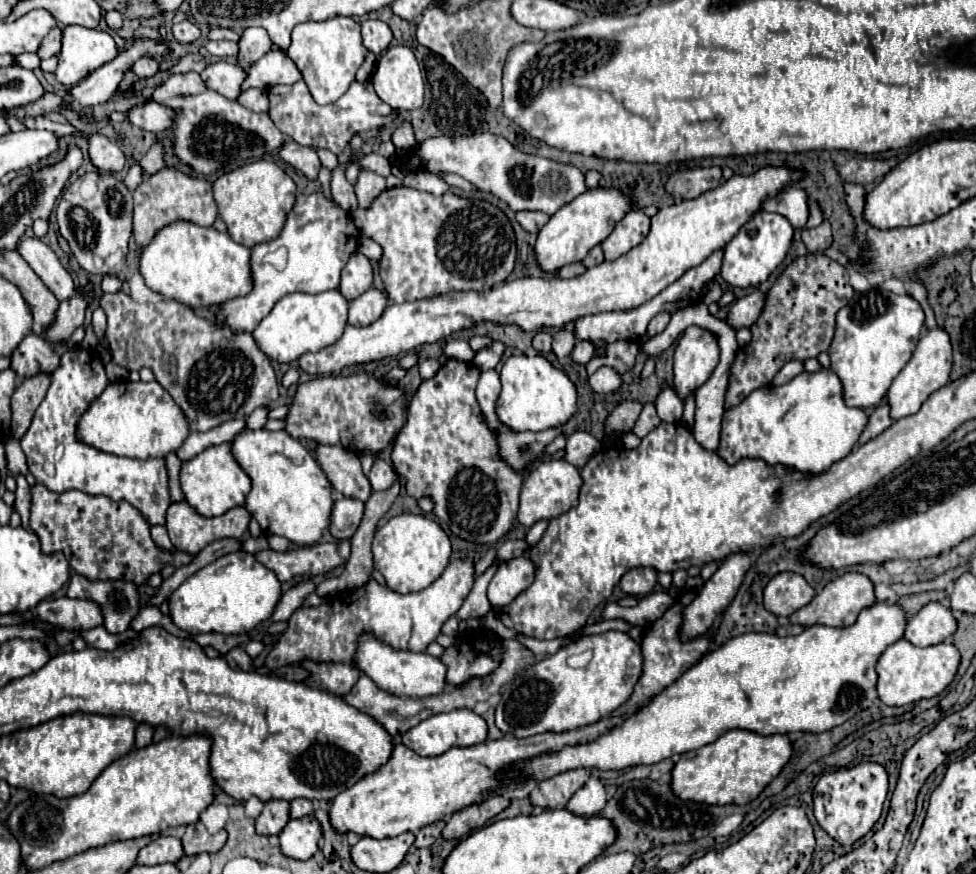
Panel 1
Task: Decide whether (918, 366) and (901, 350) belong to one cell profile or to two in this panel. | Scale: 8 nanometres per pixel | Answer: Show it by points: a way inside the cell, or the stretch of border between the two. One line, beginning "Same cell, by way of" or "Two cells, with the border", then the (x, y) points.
Two cells, with the border (885, 400), (890, 384), (898, 376), (900, 370), (910, 361), (924, 330)

